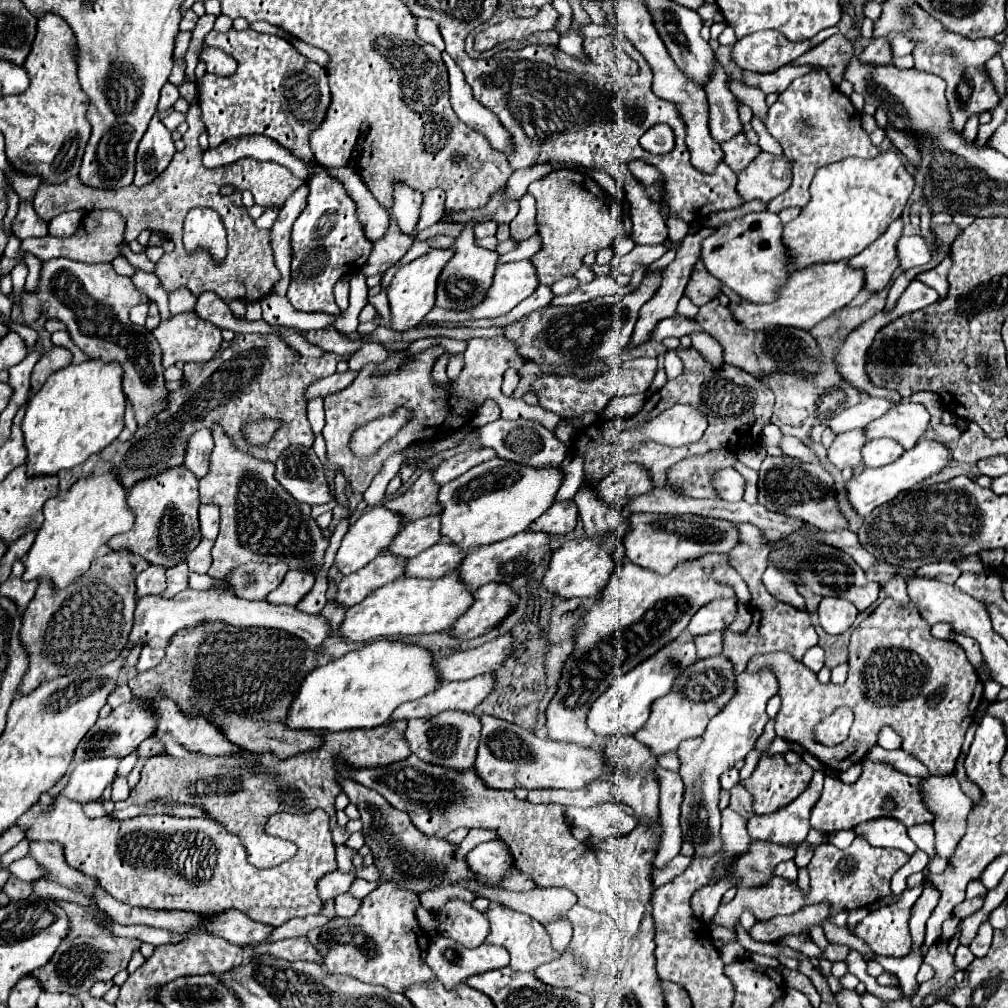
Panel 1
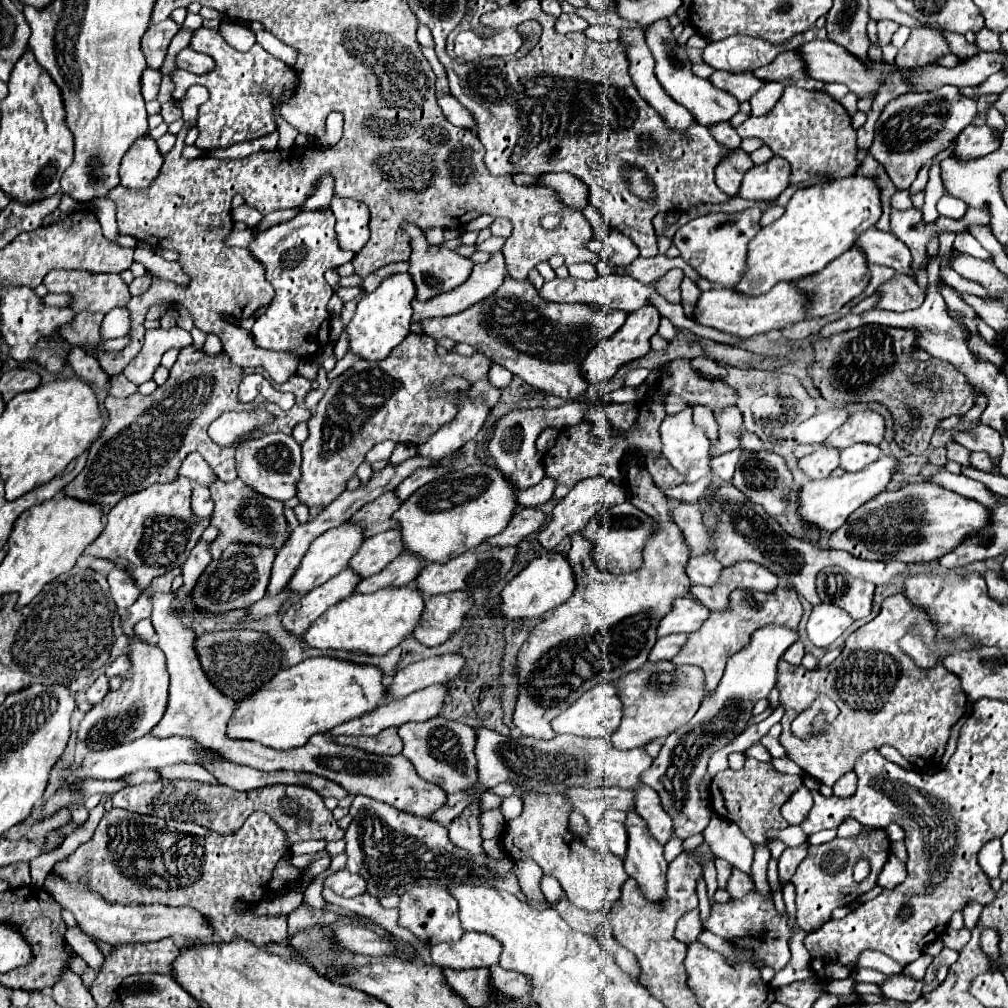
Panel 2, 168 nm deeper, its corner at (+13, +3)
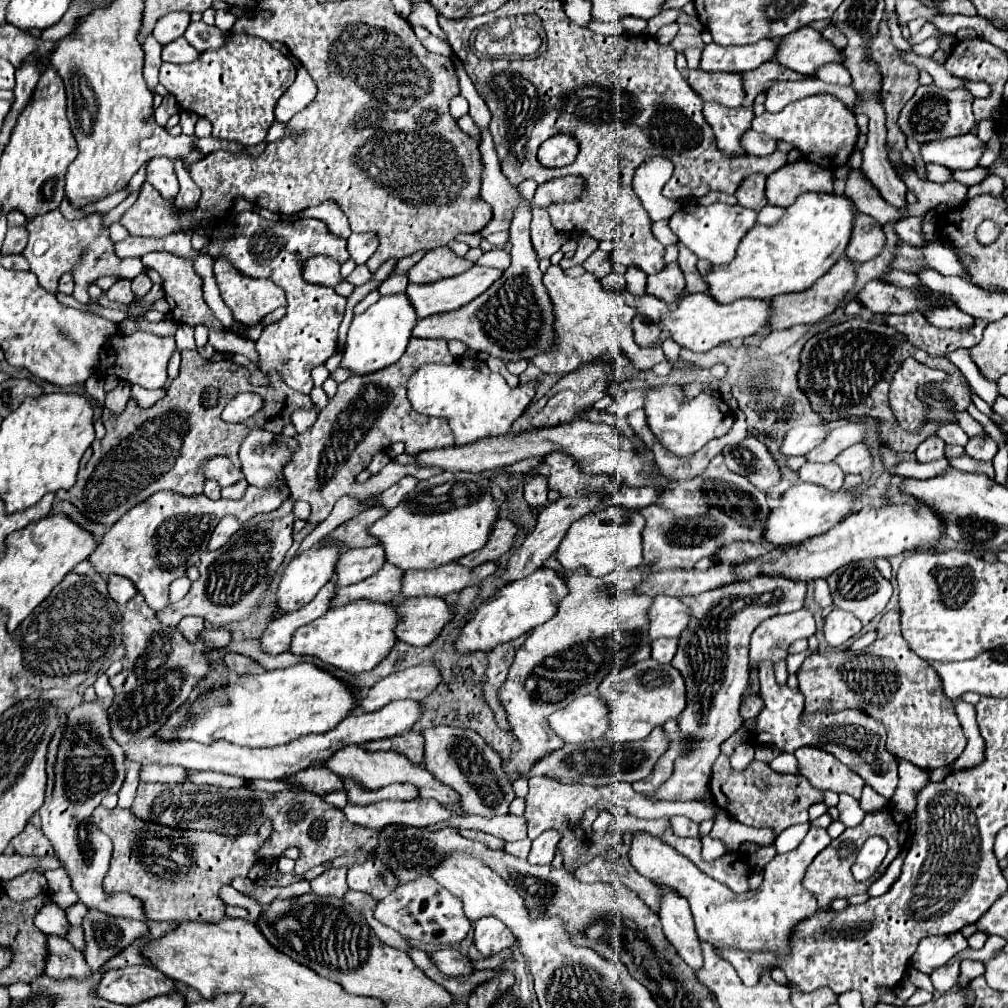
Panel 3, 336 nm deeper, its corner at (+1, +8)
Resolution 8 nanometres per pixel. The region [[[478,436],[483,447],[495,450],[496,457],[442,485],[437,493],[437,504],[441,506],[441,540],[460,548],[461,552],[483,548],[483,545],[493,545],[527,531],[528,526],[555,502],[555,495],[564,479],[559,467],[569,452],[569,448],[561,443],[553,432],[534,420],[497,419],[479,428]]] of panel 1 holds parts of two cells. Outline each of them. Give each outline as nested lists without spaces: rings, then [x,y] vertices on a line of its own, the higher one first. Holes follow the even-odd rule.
[[[497,419],[493,423],[478,429],[478,436],[483,447],[495,450],[496,456],[532,467],[533,469],[559,468],[568,455],[569,448],[534,420]]]
[[[499,456],[485,461],[440,487],[437,504],[441,506],[441,540],[469,552],[523,533],[555,502],[563,479],[560,468],[533,469]]]

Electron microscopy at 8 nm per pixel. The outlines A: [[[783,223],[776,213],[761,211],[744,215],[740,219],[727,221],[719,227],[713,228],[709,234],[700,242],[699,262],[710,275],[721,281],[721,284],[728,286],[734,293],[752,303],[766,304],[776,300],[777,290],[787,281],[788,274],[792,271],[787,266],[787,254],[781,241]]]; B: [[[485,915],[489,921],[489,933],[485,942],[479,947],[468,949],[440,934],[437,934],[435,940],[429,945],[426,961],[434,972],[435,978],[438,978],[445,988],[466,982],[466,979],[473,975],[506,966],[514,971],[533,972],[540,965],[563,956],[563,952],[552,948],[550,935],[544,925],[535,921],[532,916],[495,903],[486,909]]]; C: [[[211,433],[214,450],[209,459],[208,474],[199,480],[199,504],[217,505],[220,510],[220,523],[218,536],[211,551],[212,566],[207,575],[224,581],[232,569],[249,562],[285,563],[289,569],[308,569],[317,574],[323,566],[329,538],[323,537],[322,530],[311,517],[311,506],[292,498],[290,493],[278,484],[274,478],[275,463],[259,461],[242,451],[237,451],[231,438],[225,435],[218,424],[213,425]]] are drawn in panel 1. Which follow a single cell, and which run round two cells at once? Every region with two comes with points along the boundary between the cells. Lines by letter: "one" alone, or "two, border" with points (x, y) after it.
A: one
B: two, border (484, 942), (503, 946), (510, 957), (509, 965)
C: one

